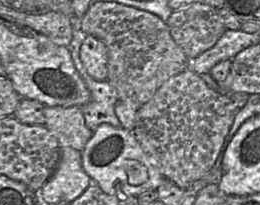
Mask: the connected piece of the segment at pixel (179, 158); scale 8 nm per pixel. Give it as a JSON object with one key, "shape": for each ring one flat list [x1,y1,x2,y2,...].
{"shape":[[191,68,171,77,137,113,132,133,156,162,162,175,182,189,205,177,214,167,238,109,228,92,211,89]]}

